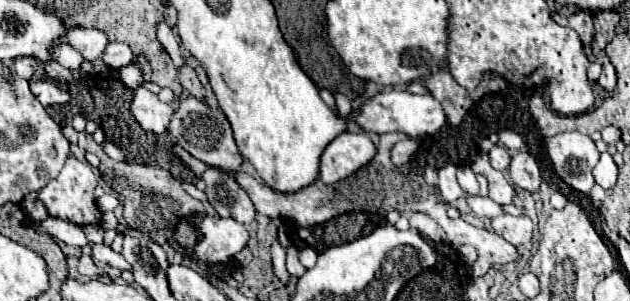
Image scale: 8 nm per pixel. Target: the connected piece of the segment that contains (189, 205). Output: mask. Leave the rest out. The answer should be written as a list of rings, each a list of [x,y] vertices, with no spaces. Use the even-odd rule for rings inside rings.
[[[70,124],[62,126],[62,134],[70,144],[76,144],[86,152],[94,152],[100,158],[100,176],[102,180],[116,190],[122,196],[124,202],[124,220],[128,222],[128,226],[148,234],[154,242],[164,244],[164,240],[170,240],[176,224],[180,222],[180,216],[188,216],[188,214],[206,214],[212,216],[214,208],[208,202],[200,202],[196,198],[192,198],[190,194],[186,194],[180,186],[180,182],[164,168],[158,166],[140,166],[140,164],[132,164],[132,162],[116,162],[112,160],[102,146],[98,146],[92,140],[92,134],[88,132],[76,132]]]

